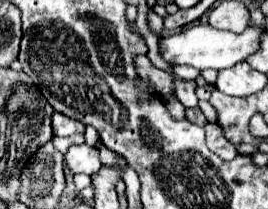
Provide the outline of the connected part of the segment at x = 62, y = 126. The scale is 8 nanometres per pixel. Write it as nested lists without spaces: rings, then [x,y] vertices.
[[[57,111],[51,115],[51,123],[53,123],[53,135],[57,135],[57,137],[69,137],[73,133],[85,131],[85,125],[81,121],[73,121],[67,115],[61,115]]]

